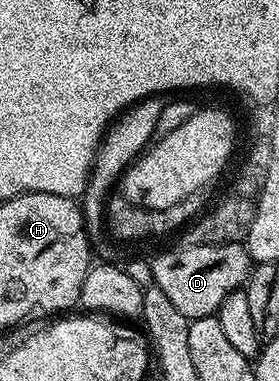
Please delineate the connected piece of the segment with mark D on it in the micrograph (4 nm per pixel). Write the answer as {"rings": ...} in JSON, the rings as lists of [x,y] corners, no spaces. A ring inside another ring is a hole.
{"rings":[[[240,242],[235,244],[178,246],[178,248],[170,249],[169,252],[160,252],[156,257],[152,256],[150,261],[153,285],[161,288],[166,297],[170,298],[171,304],[175,305],[175,309],[184,314],[188,321],[216,316],[223,300],[247,281],[250,269],[254,264],[252,257],[248,255],[247,247]]]}

